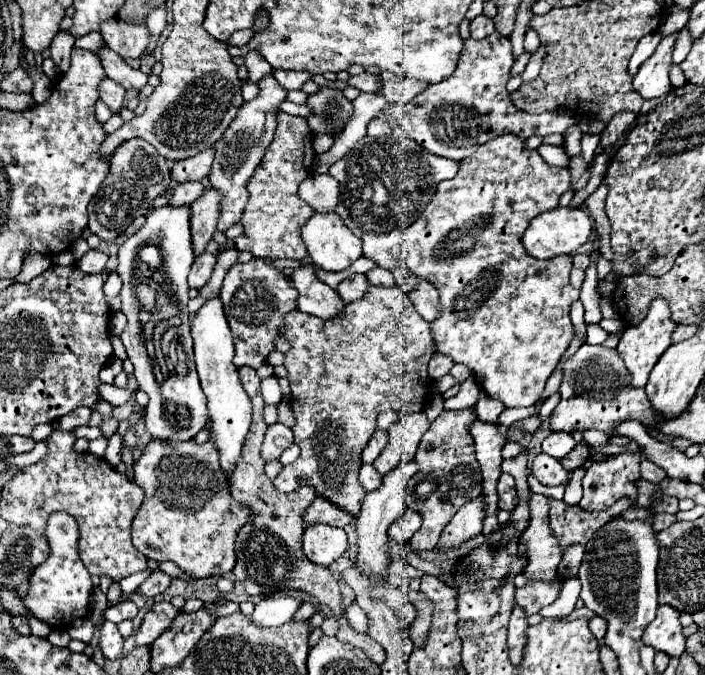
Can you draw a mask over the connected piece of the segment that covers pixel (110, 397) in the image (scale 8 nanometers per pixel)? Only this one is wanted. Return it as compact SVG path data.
M133 377L129 379L127 389L117 389L115 385L109 385L109 383L99 383L99 385L97 385L97 391L99 391L101 399L109 401L113 407L127 403L127 401L131 399L131 395L135 393L135 389L137 389L137 385L135 385L135 379L133 379Z

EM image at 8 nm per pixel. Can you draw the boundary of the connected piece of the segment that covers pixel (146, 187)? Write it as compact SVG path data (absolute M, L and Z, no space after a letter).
M139 137L121 143L111 157L111 175L89 205L89 229L103 241L115 241L137 217L147 215L151 203L169 187L169 183L171 171L167 159L161 157L151 143Z

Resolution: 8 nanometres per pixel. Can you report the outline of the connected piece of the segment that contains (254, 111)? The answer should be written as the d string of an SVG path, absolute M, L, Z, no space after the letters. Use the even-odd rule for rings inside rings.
M273 75L261 79L259 81L259 95L253 101L243 103L235 121L229 125L225 135L215 143L217 153L215 153L215 161L213 161L213 169L211 169L209 179L211 179L213 187L223 191L221 217L219 217L219 223L217 223L217 231L227 231L231 225L235 225L241 219L243 209L249 201L247 183L253 177L257 165L263 159L265 149L269 147L269 143L273 139L275 111L279 109L279 103L285 97L287 97L287 91L273 79Z

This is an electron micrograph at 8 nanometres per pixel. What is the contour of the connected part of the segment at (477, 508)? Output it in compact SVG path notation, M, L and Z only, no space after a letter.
M479 495L477 499L461 505L461 509L453 515L449 525L443 529L437 547L439 549L449 549L449 547L455 547L461 541L481 533L483 531L483 521L485 521L483 495Z

